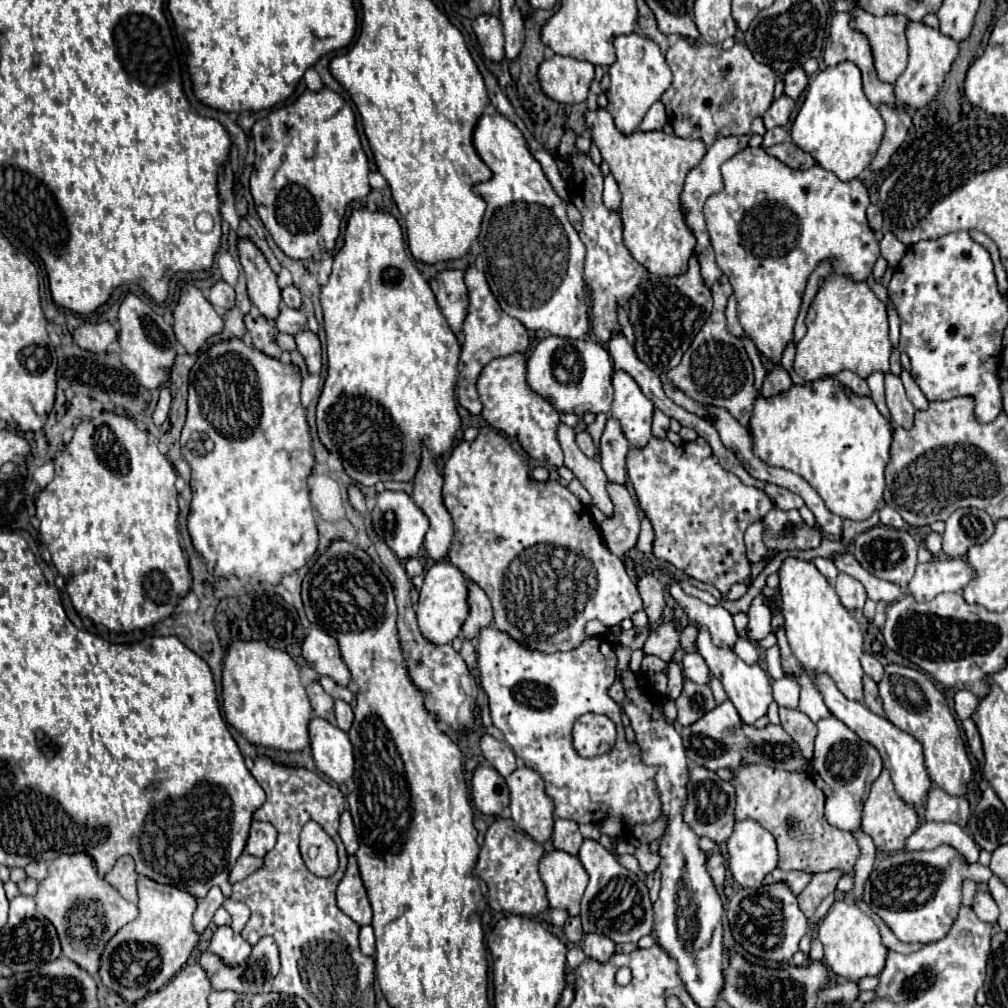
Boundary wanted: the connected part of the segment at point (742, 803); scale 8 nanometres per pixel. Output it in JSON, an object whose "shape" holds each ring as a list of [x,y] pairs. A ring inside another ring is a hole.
{"shape":[[[739,764],[729,782],[737,796],[735,820],[751,818],[773,834],[781,870],[801,870],[807,874],[839,870],[843,876],[853,872],[859,856],[857,840],[851,832],[841,832],[825,820],[825,794],[807,774],[789,774],[764,764]]]}

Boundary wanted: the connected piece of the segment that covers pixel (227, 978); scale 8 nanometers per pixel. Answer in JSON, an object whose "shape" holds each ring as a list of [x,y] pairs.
{"shape":[[[265,936],[257,942],[251,958],[245,964],[241,964],[241,968],[225,968],[225,964],[221,964],[221,960],[217,960],[217,956],[213,956],[211,952],[201,954],[199,966],[205,970],[213,990],[233,990],[233,992],[241,992],[241,994],[247,994],[247,996],[267,994],[271,990],[273,978],[279,972],[279,952],[277,952],[275,940],[271,936]]]}

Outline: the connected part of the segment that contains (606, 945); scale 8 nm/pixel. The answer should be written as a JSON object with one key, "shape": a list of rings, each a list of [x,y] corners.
{"shape":[[[589,934],[583,940],[583,952],[585,952],[587,958],[593,958],[593,960],[603,964],[603,962],[607,962],[613,956],[615,944],[611,940],[605,940],[605,936]]]}

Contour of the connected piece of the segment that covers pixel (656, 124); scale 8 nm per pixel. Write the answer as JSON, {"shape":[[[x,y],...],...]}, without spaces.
{"shape":[[[655,102],[655,104],[653,104],[653,106],[649,108],[649,112],[645,114],[645,120],[641,122],[639,130],[641,130],[641,132],[653,132],[653,130],[663,130],[665,122],[667,122],[665,106],[663,106],[663,102]]]}

